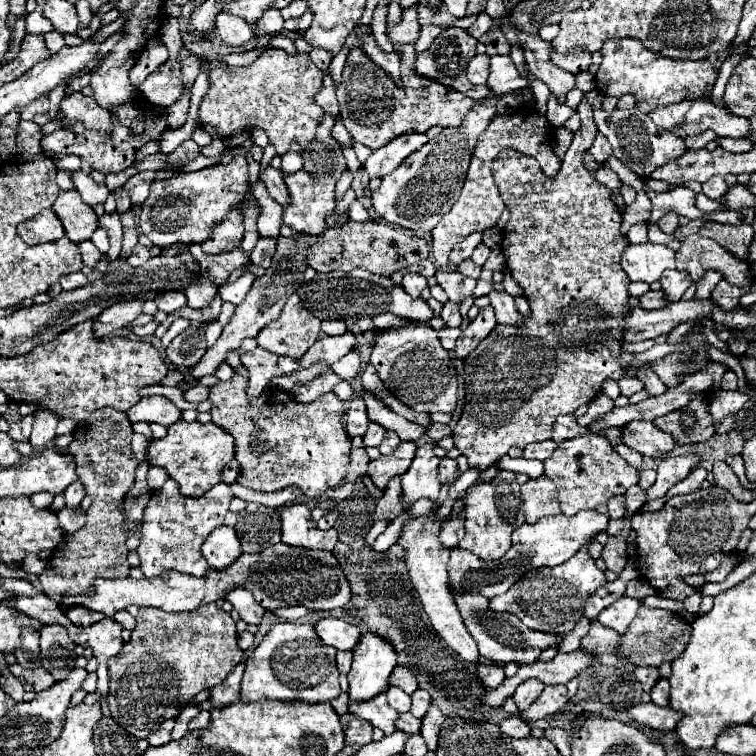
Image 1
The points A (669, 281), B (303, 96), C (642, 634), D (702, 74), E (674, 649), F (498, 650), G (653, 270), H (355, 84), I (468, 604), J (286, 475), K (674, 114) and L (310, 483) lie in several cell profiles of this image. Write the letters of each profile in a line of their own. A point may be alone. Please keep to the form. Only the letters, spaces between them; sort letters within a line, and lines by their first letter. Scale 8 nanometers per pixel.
A
B
C E
D
F I
G
H
J L
K

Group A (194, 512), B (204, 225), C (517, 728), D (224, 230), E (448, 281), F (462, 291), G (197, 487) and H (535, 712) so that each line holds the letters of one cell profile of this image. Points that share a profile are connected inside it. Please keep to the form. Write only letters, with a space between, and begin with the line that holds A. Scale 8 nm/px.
A
B
C
D
E F
G
H

